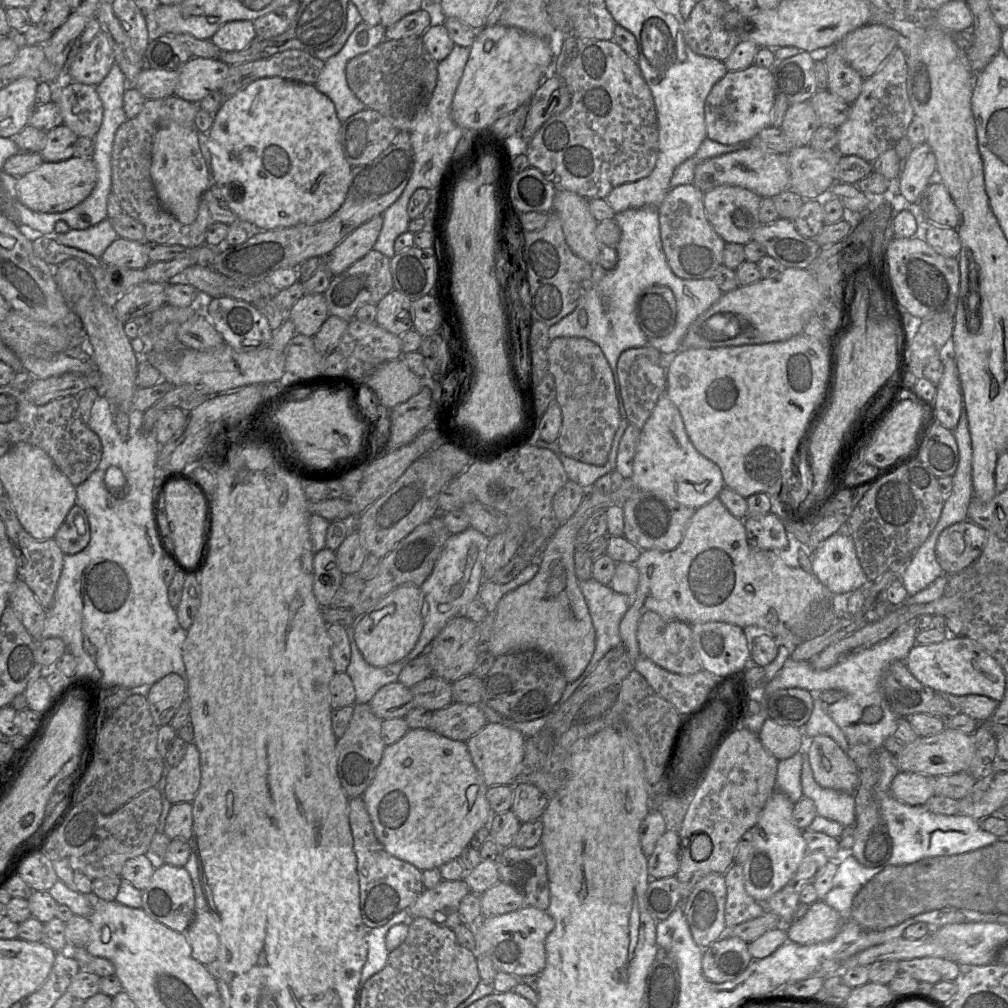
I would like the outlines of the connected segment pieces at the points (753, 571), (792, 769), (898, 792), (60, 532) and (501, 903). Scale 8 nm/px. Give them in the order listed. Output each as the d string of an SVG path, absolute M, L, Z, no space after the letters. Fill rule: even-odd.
M718 498L712 499L695 510L682 541L675 549L641 551L635 562L639 571L638 588L631 597L630 606L619 625L623 647L633 661L641 656L637 628L642 615L647 611L653 611L665 619L679 620L689 625L727 622L747 632L767 632L780 644L790 647L795 647L824 633L837 621L833 605L834 594L811 571L796 565L793 551L789 556L786 556L785 550L781 551L783 553L754 549L750 546L742 519L734 517Z
M799 751L790 758L778 761L775 791L785 793L793 803L803 796L802 763L803 754Z
M899 771L890 790L898 801L910 806L923 806L935 795L936 777L922 773Z
M75 504L57 530L54 539L64 555L83 551L91 538L90 525L83 508Z
M500 881L481 894L480 901L484 917L506 914L525 906L521 893Z

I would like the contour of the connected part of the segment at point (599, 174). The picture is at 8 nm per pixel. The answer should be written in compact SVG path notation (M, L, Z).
M556 31L556 36L552 36L549 42L555 57L551 70L555 72L569 88L571 92L571 104L562 113L548 119L530 140L526 153L529 164L540 170L546 179L553 184L556 191L570 191L586 199L606 199L615 187L647 177L656 165L659 150L659 132L653 95L636 60L631 58L614 40L580 38L575 35L567 35L565 37L565 35L557 33Z

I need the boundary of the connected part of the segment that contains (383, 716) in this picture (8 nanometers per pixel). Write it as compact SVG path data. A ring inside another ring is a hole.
M392 682L383 686L368 704L381 720L404 718L414 708L410 688L400 682Z

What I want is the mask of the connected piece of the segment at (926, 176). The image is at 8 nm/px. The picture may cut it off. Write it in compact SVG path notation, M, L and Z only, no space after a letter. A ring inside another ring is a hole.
M927 142L917 145L906 160L900 160L900 174L894 189L909 204L917 203L924 197L935 171L936 157L930 145Z

